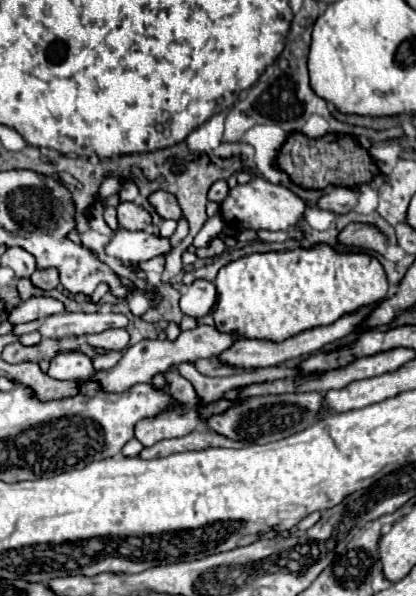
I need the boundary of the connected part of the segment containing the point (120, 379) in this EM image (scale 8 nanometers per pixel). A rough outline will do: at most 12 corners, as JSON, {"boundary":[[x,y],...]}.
{"boundary":[[200,324],[176,340],[142,340],[92,378],[108,392],[220,354],[240,336]]}

